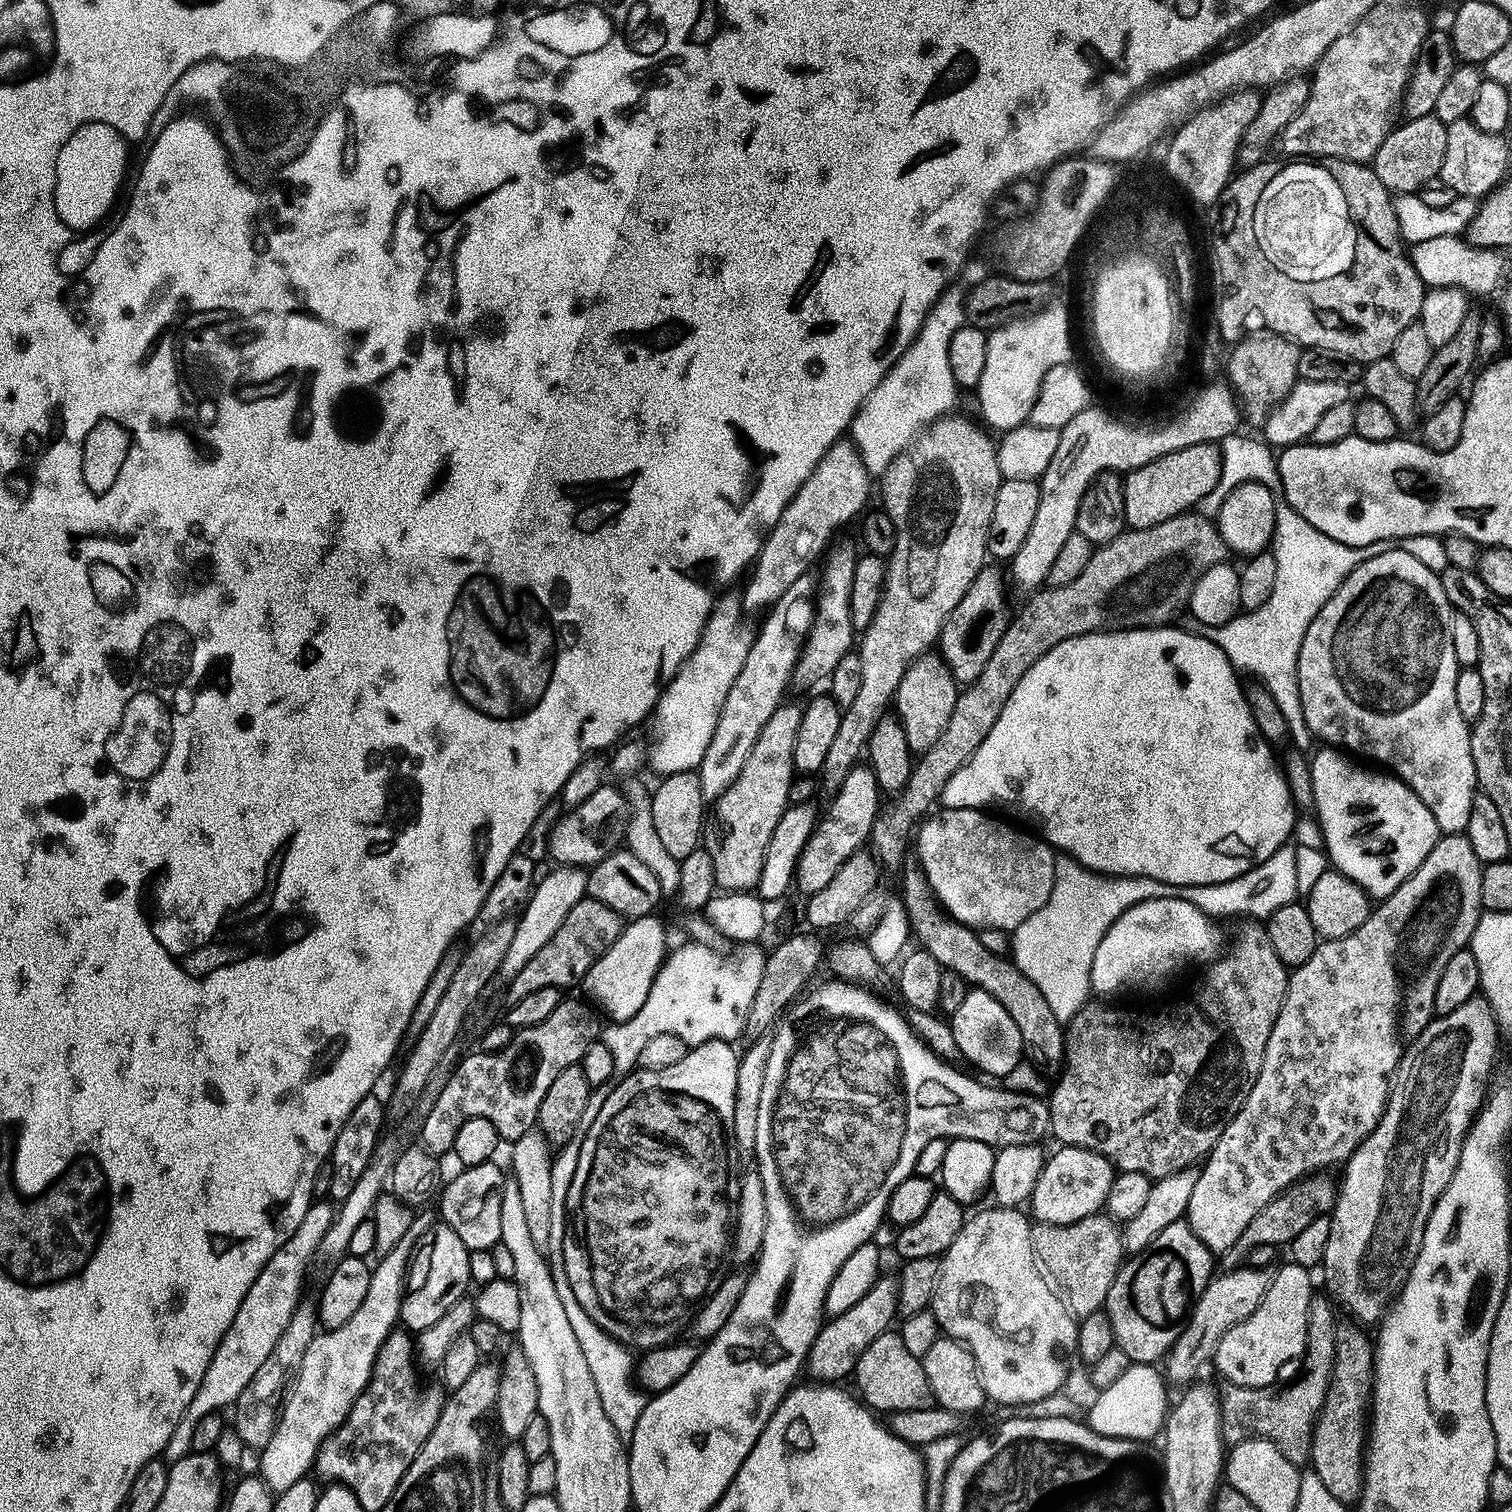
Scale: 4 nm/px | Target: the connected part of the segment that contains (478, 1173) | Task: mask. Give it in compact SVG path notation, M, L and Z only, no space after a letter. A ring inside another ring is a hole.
M469 1164L448 1185L443 1185L440 1196L439 1219L462 1238L462 1242L473 1253L487 1253L495 1244L500 1243L502 1234L501 1190L504 1188L506 1172L496 1165ZM444 1190L444 1193L442 1193Z

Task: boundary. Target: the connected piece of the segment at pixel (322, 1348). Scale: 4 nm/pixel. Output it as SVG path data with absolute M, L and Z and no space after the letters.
M413 1215L410 1230L402 1234L398 1246L375 1261L366 1298L362 1306L358 1306L354 1318L350 1318L346 1326L321 1331L305 1350L300 1371L282 1405L280 1421L276 1423L270 1442L259 1453L258 1475L271 1493L290 1490L294 1482L305 1479L313 1471L324 1439L344 1421L350 1406L368 1384L382 1342L397 1327L408 1266L416 1242L429 1223L429 1217Z

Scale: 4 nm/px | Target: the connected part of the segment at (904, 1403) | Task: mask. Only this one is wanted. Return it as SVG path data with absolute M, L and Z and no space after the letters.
M896 1330L884 1332L878 1338L874 1338L874 1342L866 1346L866 1350L862 1350L862 1358L858 1358L856 1363L855 1380L857 1388L855 1391L859 1399L877 1413L926 1410L936 1404L934 1394L930 1390L930 1382L926 1379L923 1359L910 1354L910 1350L906 1350L900 1333Z

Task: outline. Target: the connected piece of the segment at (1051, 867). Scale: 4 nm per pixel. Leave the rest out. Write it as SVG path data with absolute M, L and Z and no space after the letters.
M941 807L939 811L933 811L919 825L914 836L914 848L916 844L916 852L920 855L918 863L930 882L940 907L953 920L973 930L997 928L1012 934L1026 918L1047 904L1055 884L1057 853L1052 845L1039 835L1023 827L1015 828L996 816L987 816L989 813L979 808Z

